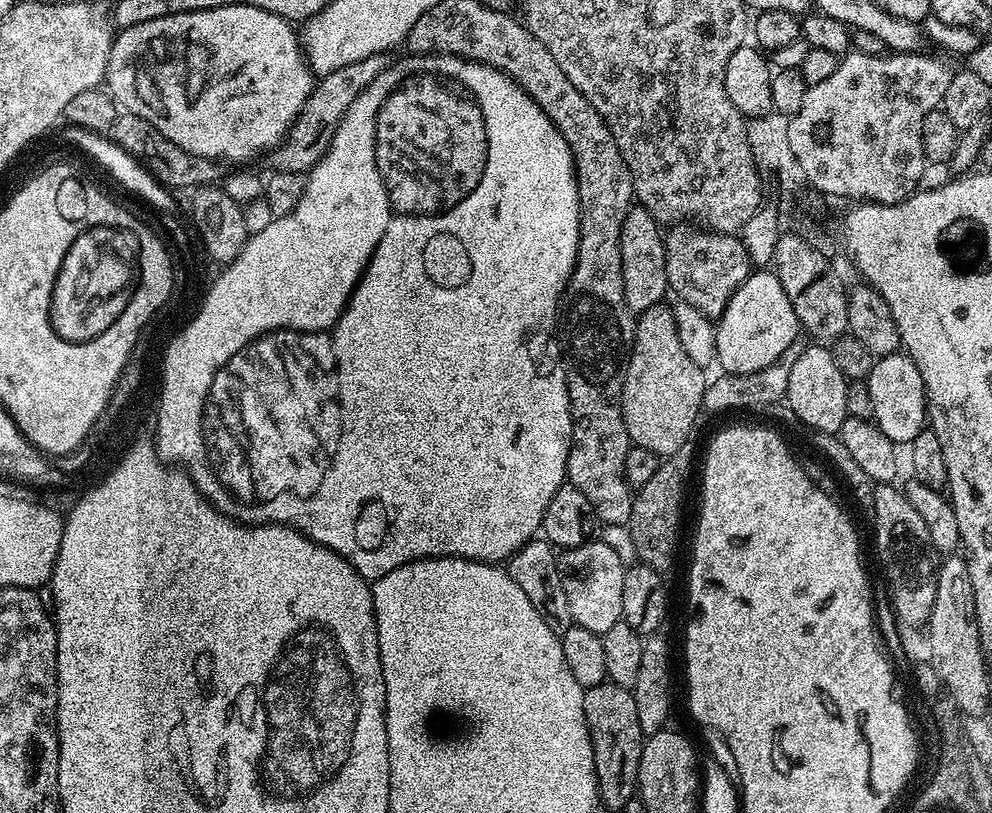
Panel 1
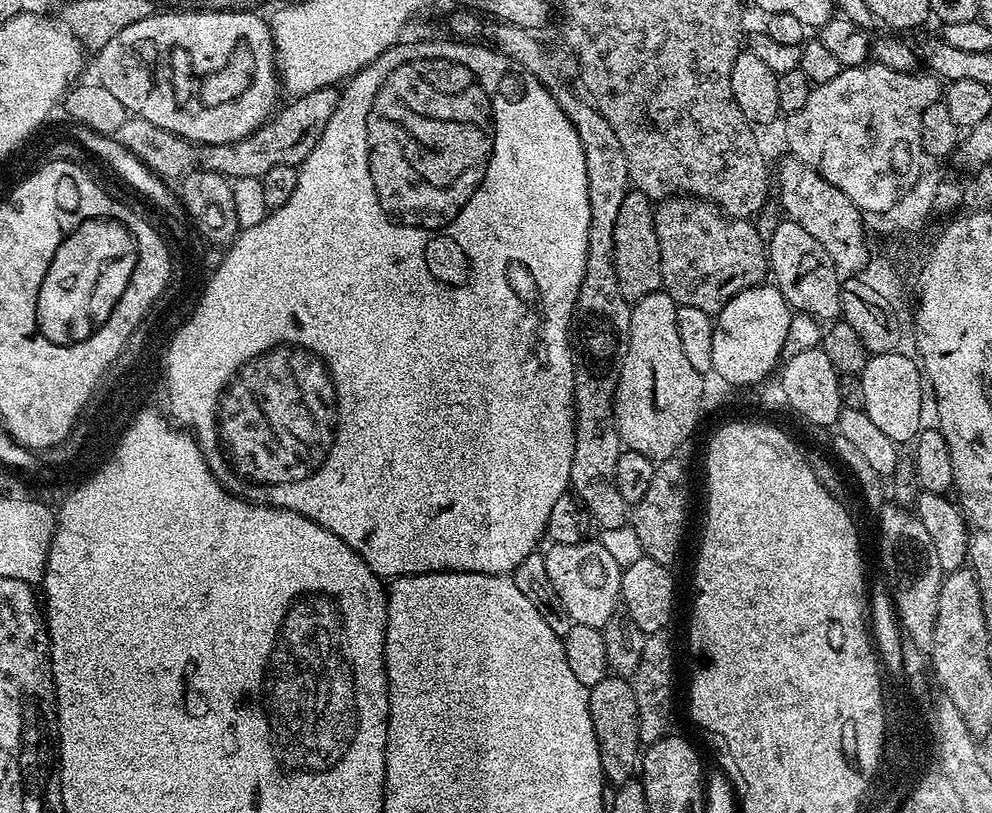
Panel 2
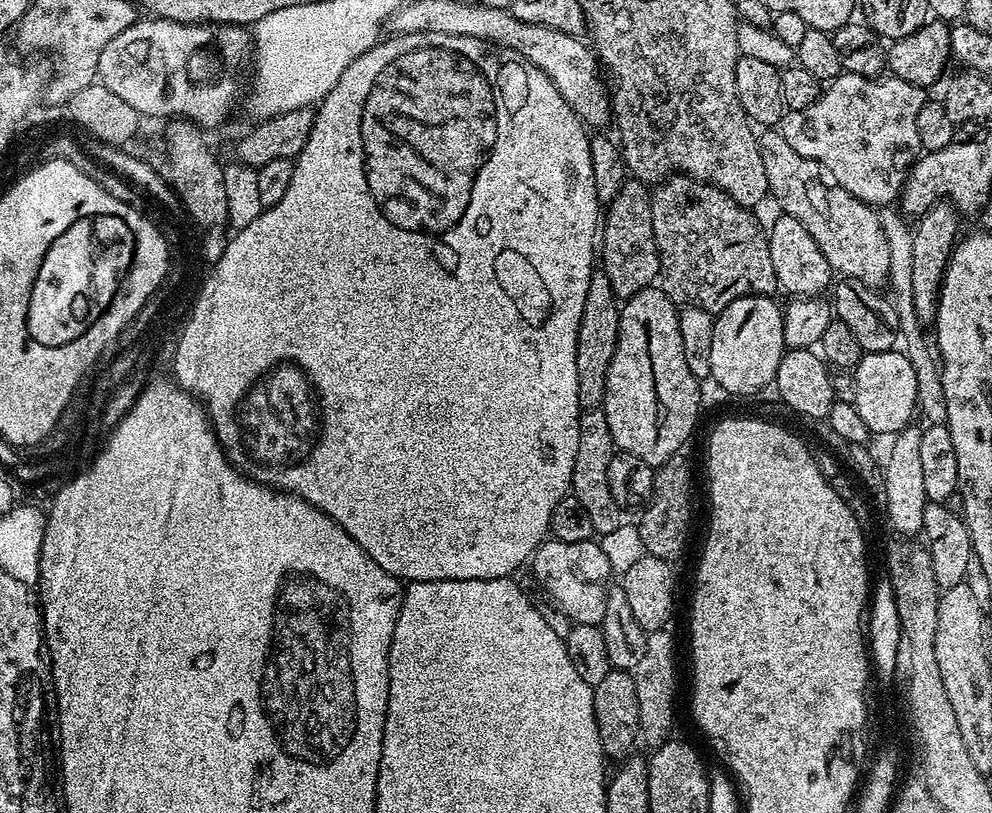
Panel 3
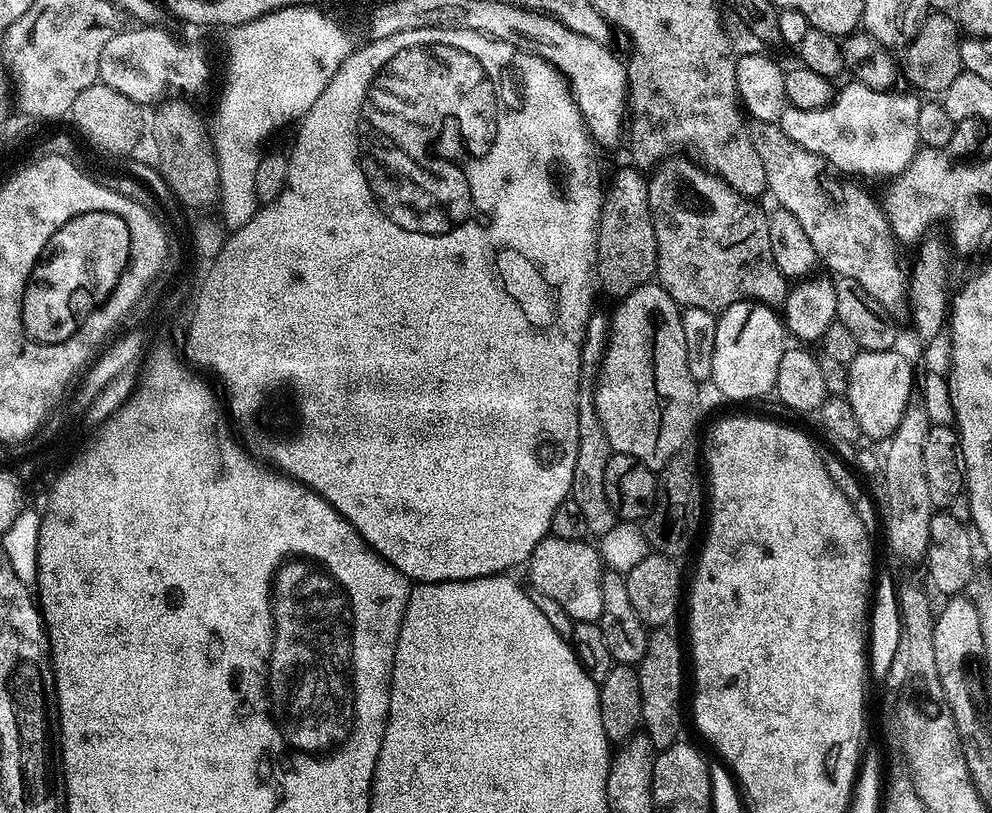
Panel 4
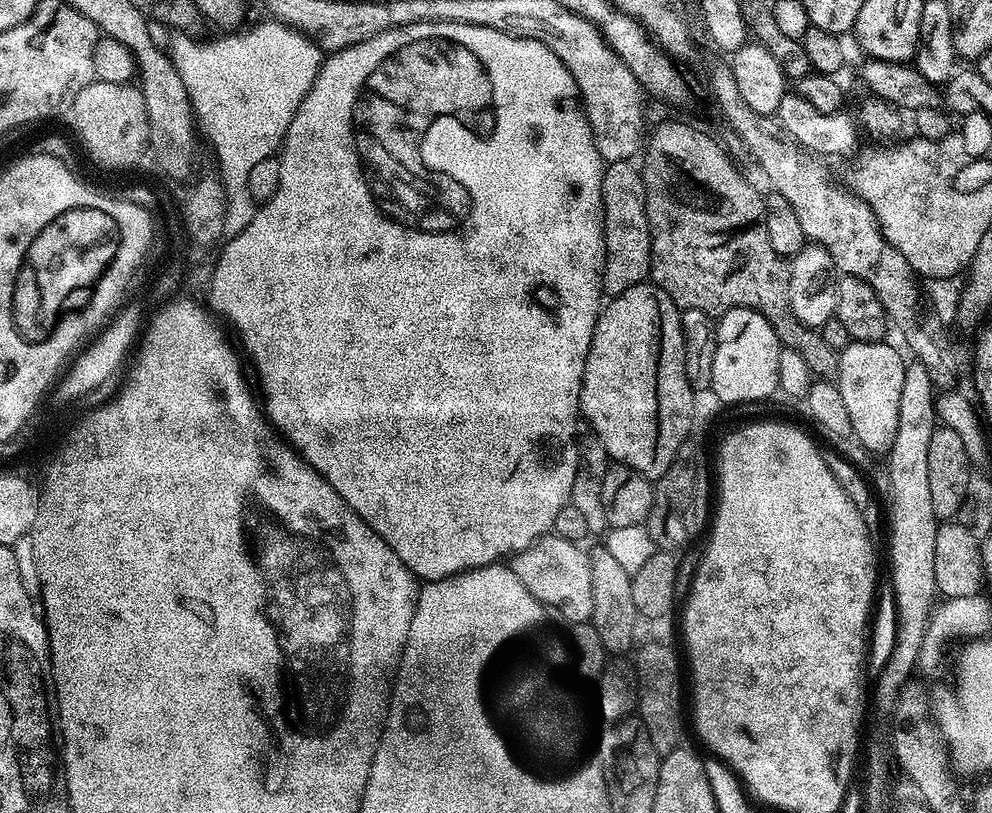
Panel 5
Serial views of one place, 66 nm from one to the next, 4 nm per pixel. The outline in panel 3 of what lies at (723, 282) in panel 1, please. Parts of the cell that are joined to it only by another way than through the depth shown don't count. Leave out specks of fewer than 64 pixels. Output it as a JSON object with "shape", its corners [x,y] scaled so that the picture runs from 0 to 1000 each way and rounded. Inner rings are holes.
{"shape":[[[693,214],[670,216],[656,232],[656,239],[659,293],[665,314],[663,344],[678,374],[724,386],[749,364],[778,364],[783,358],[774,288],[771,277],[762,272],[763,262],[759,257],[749,256],[727,231]]]}

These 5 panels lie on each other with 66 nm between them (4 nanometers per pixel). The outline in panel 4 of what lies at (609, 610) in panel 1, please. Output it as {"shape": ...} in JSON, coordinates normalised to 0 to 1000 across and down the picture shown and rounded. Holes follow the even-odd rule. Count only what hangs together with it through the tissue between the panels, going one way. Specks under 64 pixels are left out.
{"shape":[[[551,658],[542,672],[538,672],[536,684],[530,690],[532,713],[552,737],[552,740],[567,745],[579,765],[604,764],[607,750],[607,697],[605,680],[589,664],[568,664],[558,658]]]}

